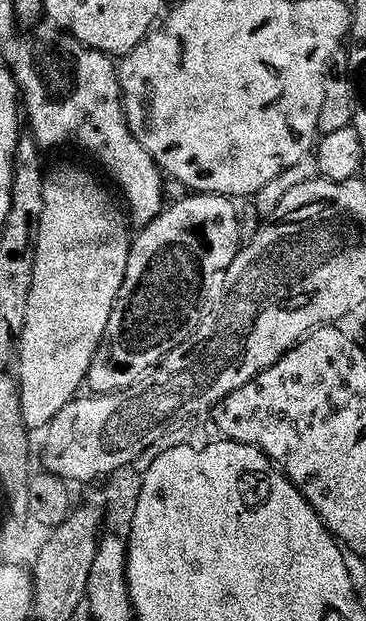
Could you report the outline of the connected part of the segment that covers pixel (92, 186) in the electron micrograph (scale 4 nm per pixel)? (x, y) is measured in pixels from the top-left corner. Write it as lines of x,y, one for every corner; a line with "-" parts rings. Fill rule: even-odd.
57,167
54,171
52,168
46,174
45,188
43,189
43,217
39,217
39,233
35,249
35,273
31,281
31,293
27,297
27,321
23,325
23,333
21,334
21,400
23,401
23,421
30,429
48,428
49,422
57,416
59,409
63,409
63,405
78,398
80,391
77,390
86,386
91,361
107,333
107,325
111,321
111,313
113,312
113,303
117,299
119,289
123,285
123,277
127,273
127,261
131,246
130,220
127,218
122,204
120,202
117,204
113,200
114,192
110,191
91,172
84,171
81,167

